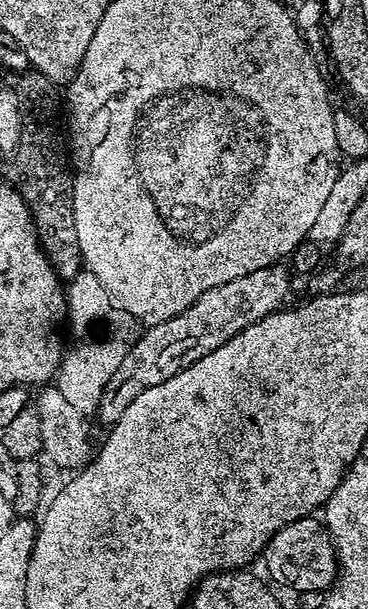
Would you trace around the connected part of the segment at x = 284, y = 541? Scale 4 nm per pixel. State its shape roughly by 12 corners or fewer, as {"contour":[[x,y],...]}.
{"contour":[[317,517],[279,529],[265,546],[274,584],[325,591],[337,548]]}

